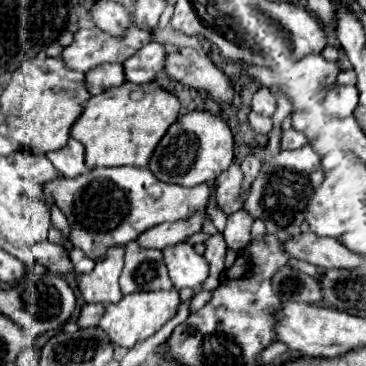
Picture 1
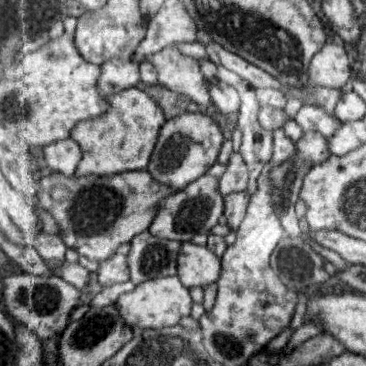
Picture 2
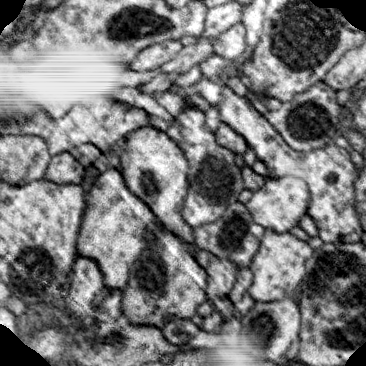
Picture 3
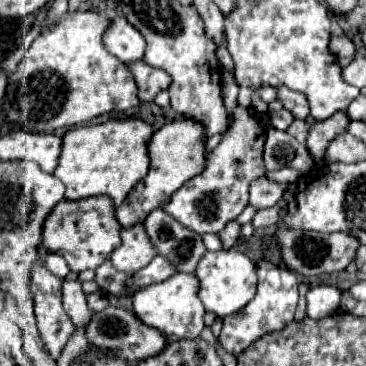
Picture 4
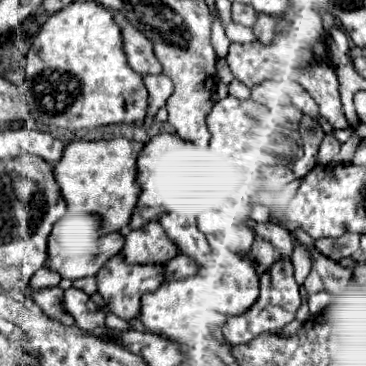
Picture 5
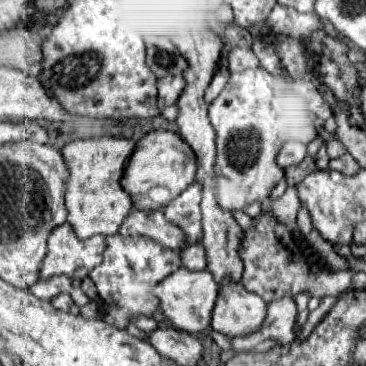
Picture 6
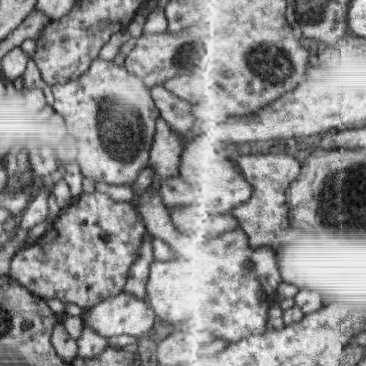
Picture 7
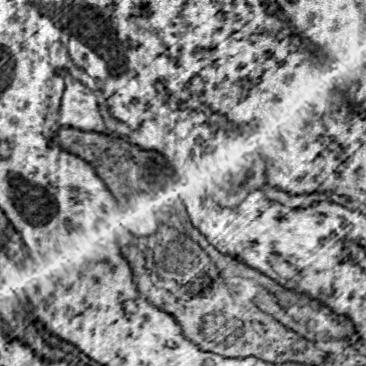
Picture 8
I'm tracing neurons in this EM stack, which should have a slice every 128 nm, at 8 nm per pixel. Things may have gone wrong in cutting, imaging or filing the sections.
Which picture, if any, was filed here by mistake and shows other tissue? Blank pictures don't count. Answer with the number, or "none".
8

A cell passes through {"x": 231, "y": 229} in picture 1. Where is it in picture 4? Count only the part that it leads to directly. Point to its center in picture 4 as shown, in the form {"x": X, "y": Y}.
{"x": 264, "y": 195}

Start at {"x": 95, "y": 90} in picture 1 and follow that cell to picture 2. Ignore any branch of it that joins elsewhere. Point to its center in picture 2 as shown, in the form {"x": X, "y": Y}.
{"x": 116, "y": 75}

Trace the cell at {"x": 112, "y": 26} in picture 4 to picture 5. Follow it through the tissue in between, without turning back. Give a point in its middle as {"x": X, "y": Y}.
{"x": 139, "y": 52}

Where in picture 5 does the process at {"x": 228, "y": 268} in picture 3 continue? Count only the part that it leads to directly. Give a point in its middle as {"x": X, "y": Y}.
{"x": 147, "y": 246}

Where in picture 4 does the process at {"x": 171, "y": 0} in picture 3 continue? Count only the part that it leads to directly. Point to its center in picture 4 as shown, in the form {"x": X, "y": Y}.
{"x": 360, "y": 73}

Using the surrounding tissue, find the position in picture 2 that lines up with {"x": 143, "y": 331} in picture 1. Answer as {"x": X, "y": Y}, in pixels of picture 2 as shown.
{"x": 148, "y": 315}

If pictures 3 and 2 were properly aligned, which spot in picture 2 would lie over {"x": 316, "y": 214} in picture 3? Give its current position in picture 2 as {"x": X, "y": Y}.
{"x": 224, "y": 312}

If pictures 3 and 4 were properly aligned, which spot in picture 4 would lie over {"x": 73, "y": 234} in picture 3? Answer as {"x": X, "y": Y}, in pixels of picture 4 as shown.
{"x": 81, "y": 118}

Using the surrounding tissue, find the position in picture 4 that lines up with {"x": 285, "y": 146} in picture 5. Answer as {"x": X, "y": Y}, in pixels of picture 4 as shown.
{"x": 287, "y": 151}

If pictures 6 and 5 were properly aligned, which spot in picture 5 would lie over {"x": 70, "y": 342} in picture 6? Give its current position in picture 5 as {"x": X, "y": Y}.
{"x": 66, "y": 344}

